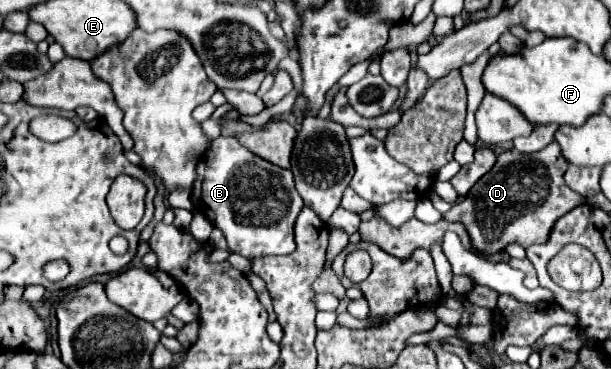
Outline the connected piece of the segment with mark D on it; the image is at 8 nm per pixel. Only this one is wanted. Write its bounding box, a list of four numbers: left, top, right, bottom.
[446,143,584,253]

